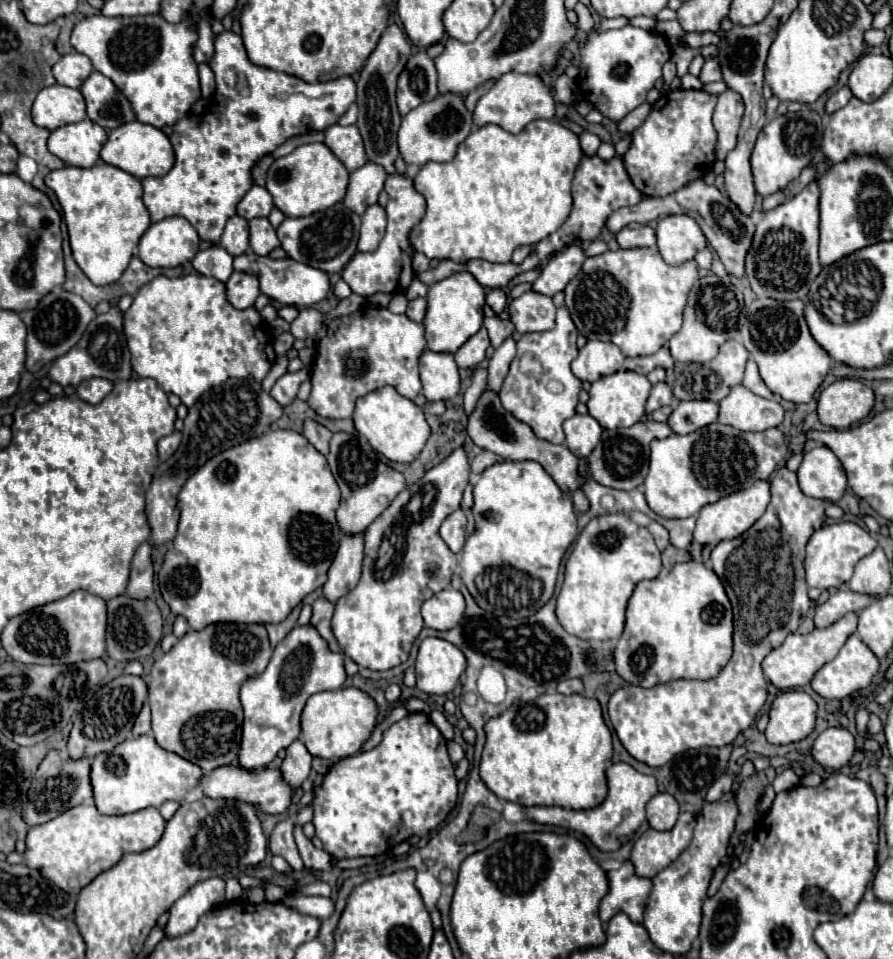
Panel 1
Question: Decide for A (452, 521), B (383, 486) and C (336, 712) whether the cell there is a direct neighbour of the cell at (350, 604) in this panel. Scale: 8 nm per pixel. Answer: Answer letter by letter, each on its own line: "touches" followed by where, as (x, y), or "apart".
A: touches (441, 535)
B: touches (385, 509)
C: apart

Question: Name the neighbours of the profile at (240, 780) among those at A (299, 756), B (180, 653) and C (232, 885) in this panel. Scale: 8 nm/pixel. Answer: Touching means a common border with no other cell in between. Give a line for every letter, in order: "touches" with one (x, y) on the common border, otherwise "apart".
A: touches (285, 779)
B: touches (219, 766)
C: apart

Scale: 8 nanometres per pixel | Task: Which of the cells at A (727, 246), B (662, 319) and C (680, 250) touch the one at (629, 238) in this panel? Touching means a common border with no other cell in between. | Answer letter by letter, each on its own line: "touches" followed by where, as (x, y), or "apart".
A: touches (632, 225)
B: touches (637, 247)
C: touches (655, 235)

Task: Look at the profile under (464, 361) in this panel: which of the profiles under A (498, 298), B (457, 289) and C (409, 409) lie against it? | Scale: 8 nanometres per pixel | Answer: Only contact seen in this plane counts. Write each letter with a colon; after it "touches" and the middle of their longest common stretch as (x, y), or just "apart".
A: apart
B: touches (467, 340)
C: apart

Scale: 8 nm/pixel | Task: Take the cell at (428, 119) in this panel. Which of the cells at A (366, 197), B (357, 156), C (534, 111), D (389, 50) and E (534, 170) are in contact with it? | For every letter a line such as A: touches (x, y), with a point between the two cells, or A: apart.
A: apart
B: apart
C: touches (472, 119)
D: touches (396, 137)
E: touches (452, 158)

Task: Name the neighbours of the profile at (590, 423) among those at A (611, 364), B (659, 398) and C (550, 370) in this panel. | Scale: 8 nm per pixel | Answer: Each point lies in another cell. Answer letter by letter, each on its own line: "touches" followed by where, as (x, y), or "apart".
A: apart
B: apart
C: touches (563, 429)

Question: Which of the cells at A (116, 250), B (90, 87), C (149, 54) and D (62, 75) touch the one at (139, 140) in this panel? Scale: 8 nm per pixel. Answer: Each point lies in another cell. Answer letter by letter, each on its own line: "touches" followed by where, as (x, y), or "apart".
A: touches (121, 169)
B: touches (121, 125)
C: touches (147, 124)
D: apart

